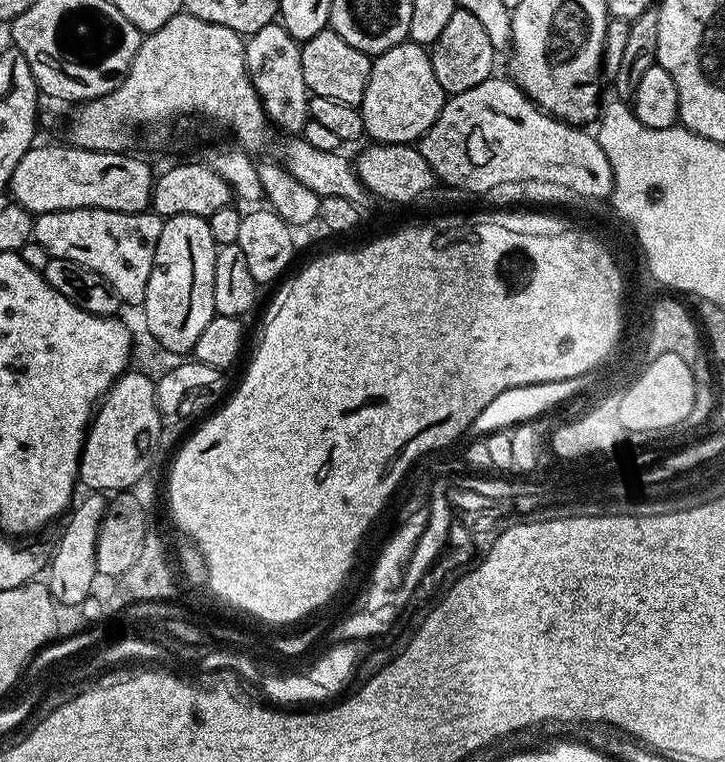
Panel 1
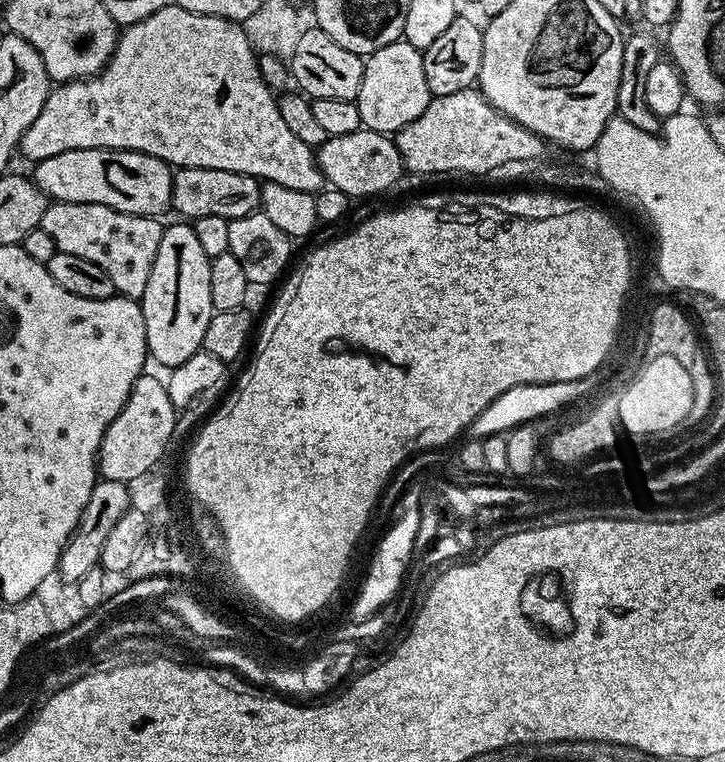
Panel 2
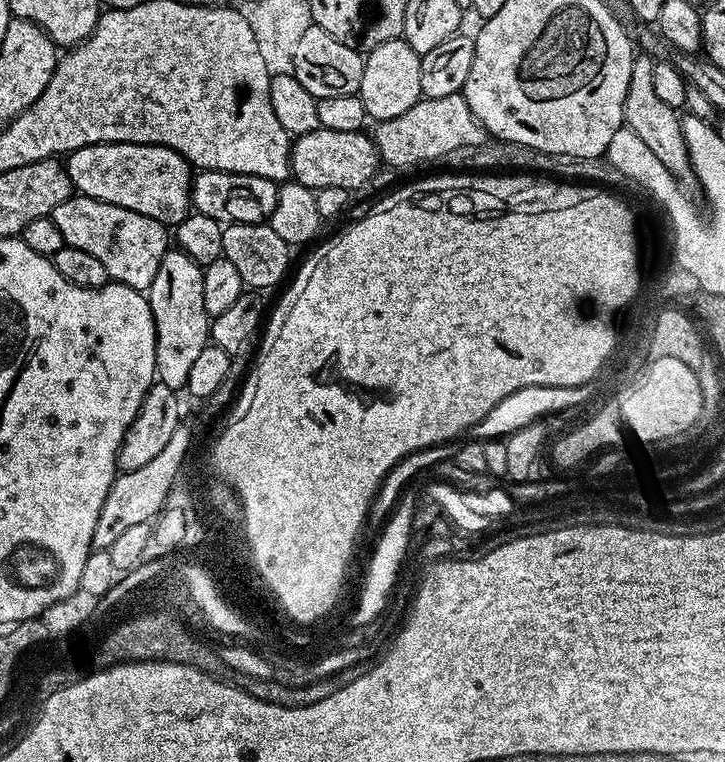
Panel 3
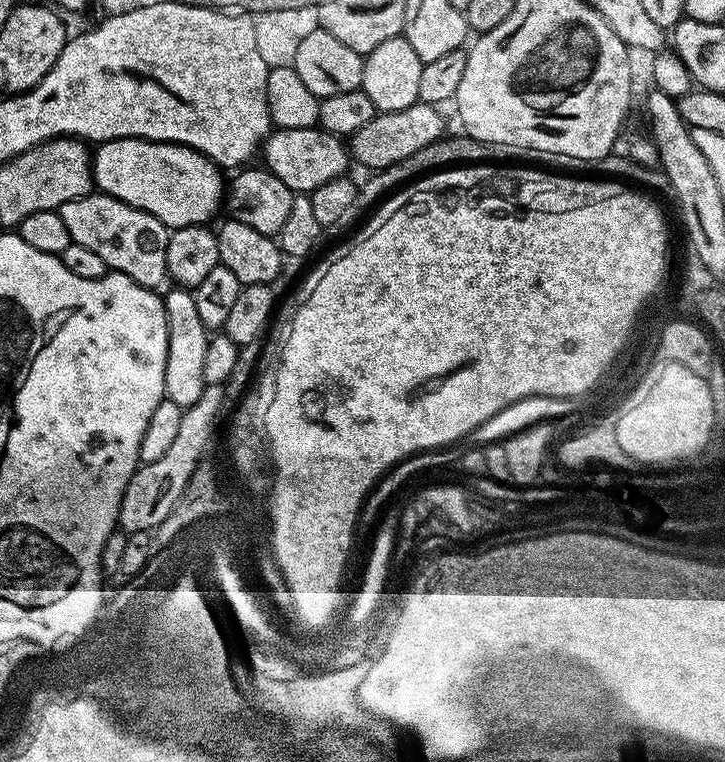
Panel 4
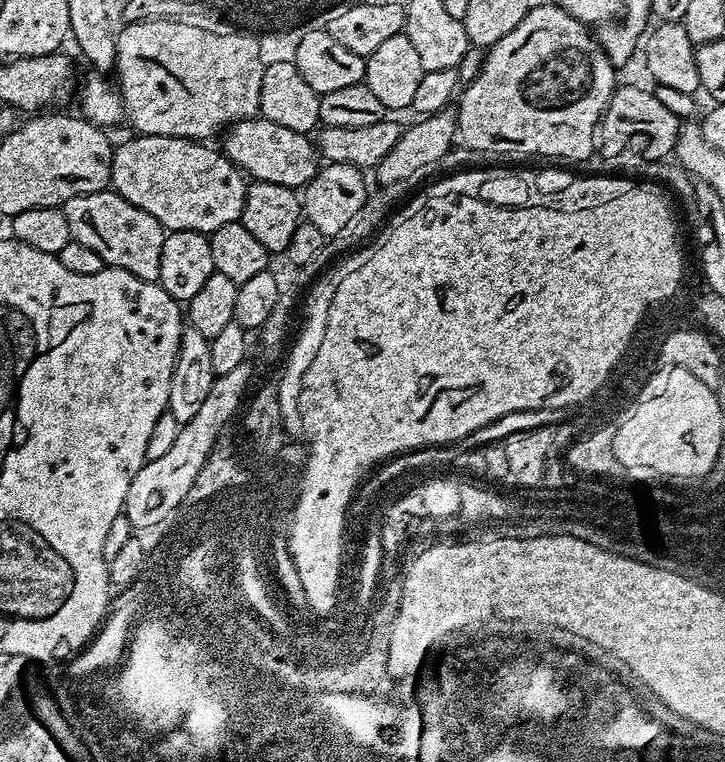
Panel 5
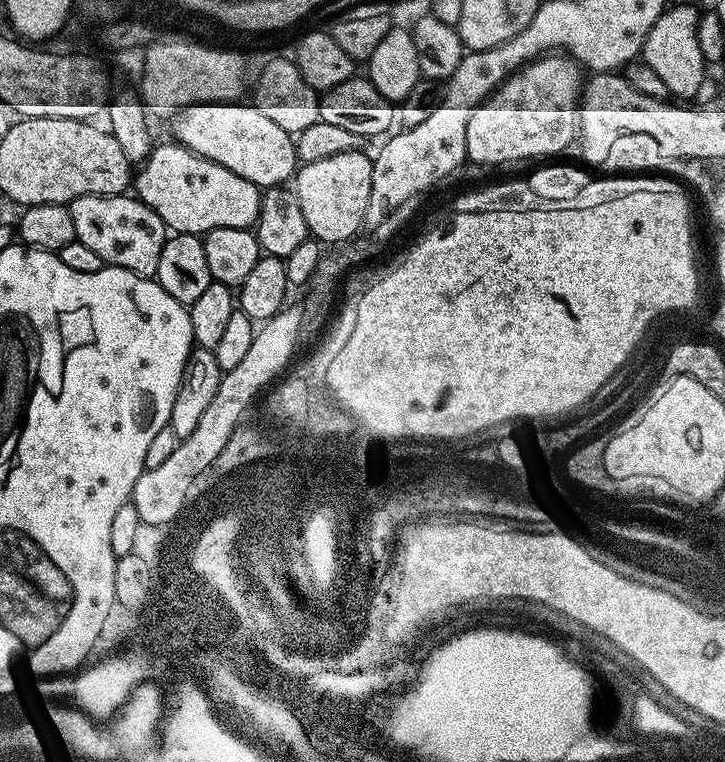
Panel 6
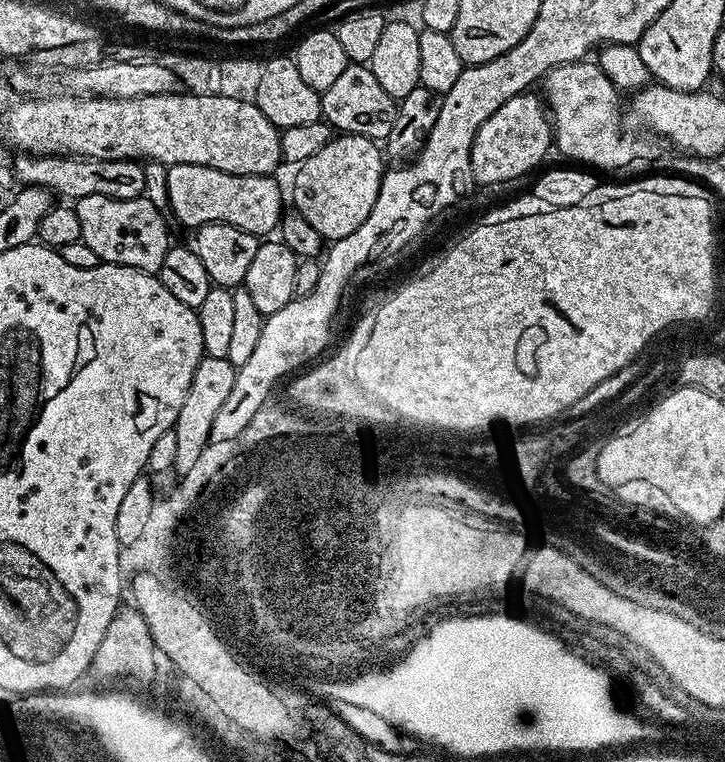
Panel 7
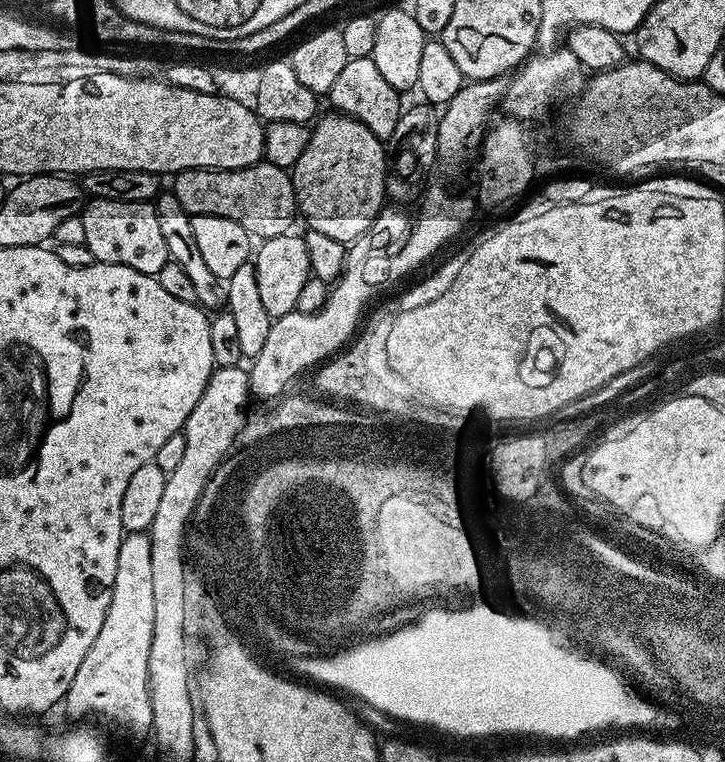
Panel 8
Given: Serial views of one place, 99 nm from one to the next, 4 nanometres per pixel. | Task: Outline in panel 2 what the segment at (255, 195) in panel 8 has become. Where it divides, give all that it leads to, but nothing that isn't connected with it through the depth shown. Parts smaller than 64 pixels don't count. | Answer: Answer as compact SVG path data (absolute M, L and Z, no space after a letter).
M121 148L66 150L66 154L54 154L54 158L39 161L35 168L36 185L56 202L86 202L110 206L126 214L157 218L172 207L174 169L150 154Z

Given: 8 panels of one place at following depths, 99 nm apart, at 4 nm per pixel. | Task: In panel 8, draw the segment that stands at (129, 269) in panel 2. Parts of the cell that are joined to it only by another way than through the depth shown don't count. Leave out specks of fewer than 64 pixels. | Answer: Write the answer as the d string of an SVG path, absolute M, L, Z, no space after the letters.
M121 200L91 201L92 205L83 209L80 221L86 226L86 247L93 261L102 264L130 266L147 276L156 276L162 266L170 261L162 230L158 226L158 214L152 202L122 202Z

